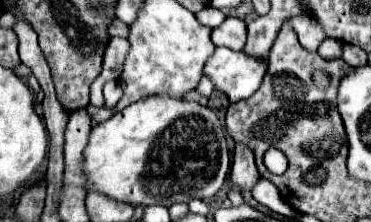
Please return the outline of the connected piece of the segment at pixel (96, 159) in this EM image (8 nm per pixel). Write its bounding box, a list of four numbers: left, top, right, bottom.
[84,95,230,205]

